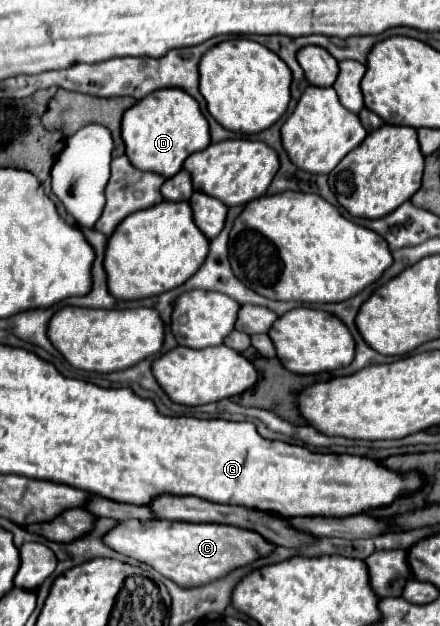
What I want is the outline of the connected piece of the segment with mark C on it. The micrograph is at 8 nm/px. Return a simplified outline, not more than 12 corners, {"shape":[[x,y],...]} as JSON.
{"shape":[[118,522],[104,544],[202,586],[266,556],[230,524]]}

